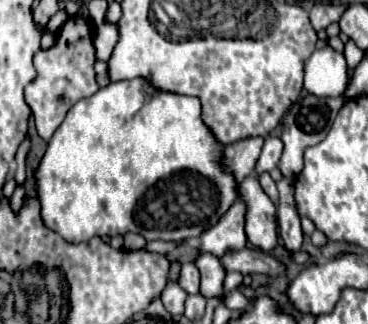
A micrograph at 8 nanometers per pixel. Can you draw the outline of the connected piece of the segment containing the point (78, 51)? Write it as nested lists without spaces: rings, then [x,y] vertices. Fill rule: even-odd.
[[[69,18],[61,32],[57,34],[57,42],[49,50],[39,50],[35,54],[35,70],[37,76],[31,84],[25,88],[25,102],[31,108],[31,114],[35,118],[37,134],[43,140],[49,140],[53,132],[63,122],[67,110],[81,98],[93,96],[99,86],[95,80],[95,48],[93,48],[93,28],[83,18]]]

